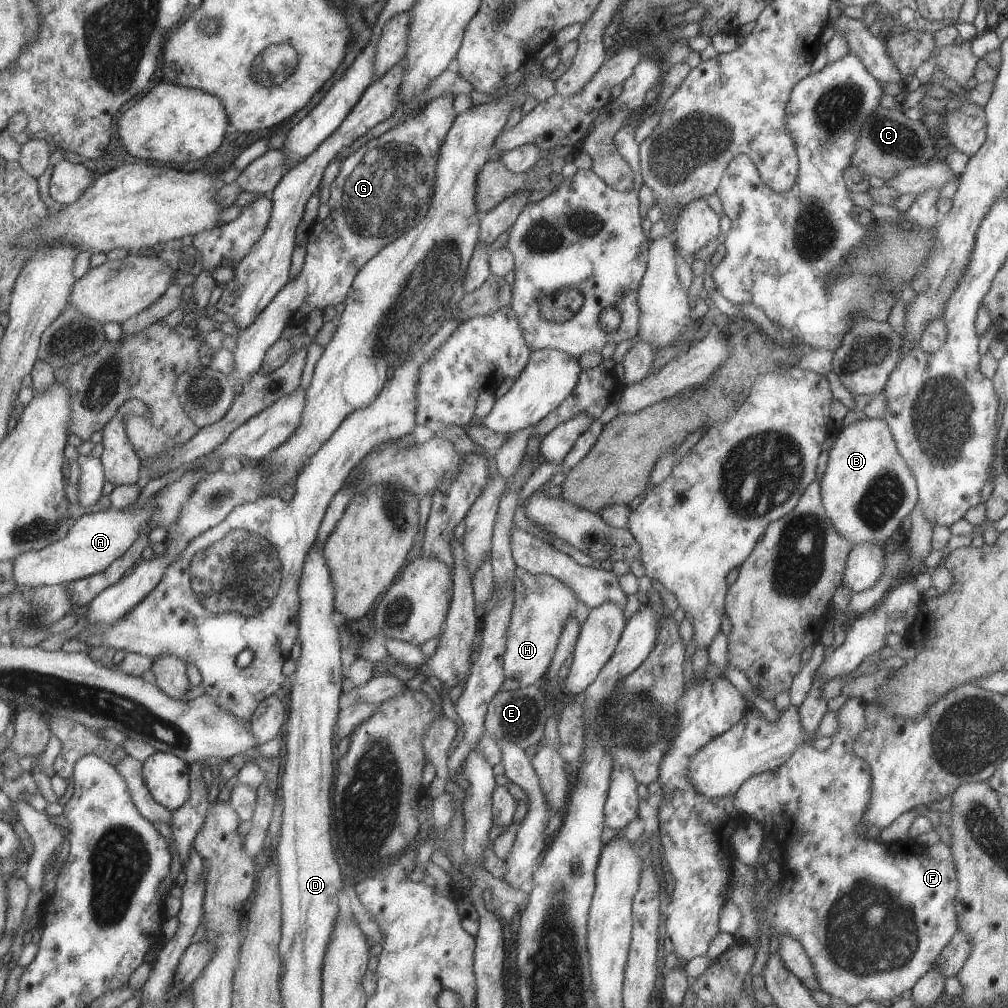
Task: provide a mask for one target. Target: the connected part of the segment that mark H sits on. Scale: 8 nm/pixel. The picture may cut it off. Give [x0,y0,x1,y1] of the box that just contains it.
[501,568,577,687]

